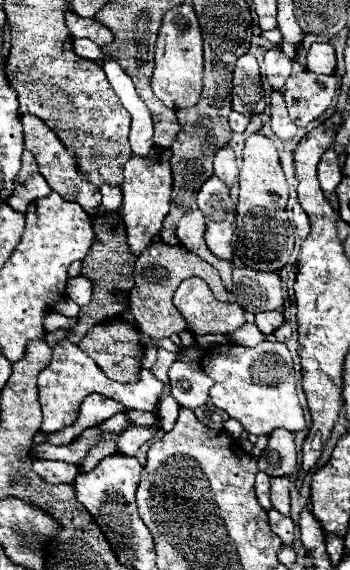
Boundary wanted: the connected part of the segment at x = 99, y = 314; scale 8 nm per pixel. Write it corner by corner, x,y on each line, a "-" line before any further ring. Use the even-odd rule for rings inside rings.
105,213
97,214
93,218
93,230
97,234
97,240
93,242
93,248
89,250
89,254
83,260
83,270
81,274
85,278
89,278
93,282
93,300
89,306
79,310
79,318
67,340
79,344
81,338
87,334
89,328
93,328
95,324
101,324
103,320
109,320
121,312
127,310
125,304
119,304
119,300
115,298
117,292
127,294
133,288
133,266
135,266
135,252
131,252
127,240
125,240
125,224
122,222
122,217
119,213

